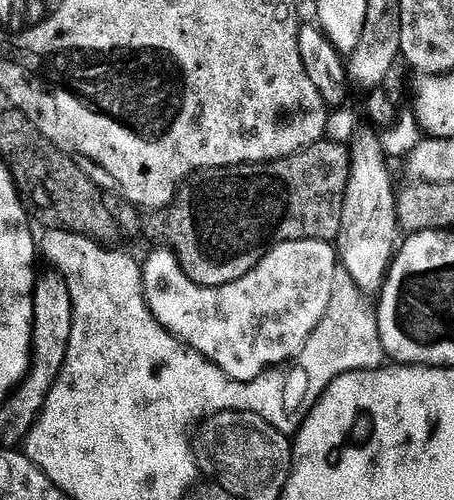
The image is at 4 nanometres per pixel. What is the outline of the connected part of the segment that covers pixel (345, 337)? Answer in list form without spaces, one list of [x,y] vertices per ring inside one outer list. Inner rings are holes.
[[[346,273],[334,281],[331,305],[327,305],[323,321],[319,321],[303,345],[301,354],[296,356],[301,362],[301,375],[297,375],[297,383],[307,387],[311,393],[328,387],[336,375],[345,371],[375,371],[386,362],[374,304],[368,303],[357,287],[358,280]]]

